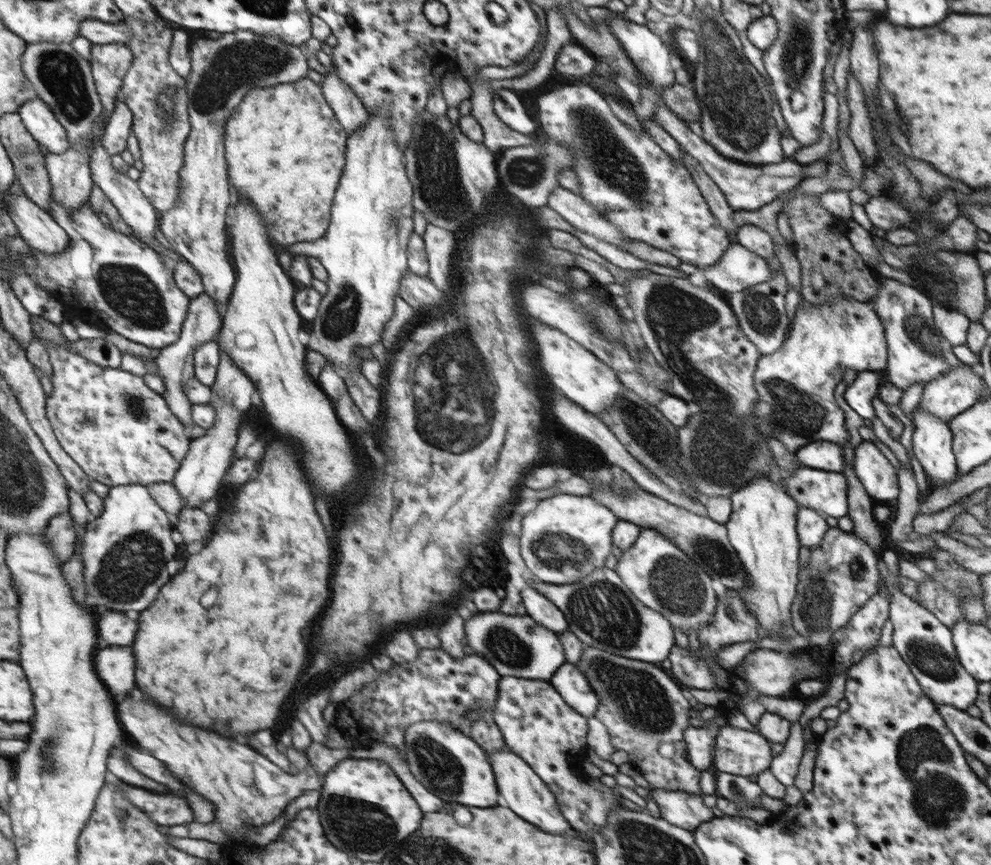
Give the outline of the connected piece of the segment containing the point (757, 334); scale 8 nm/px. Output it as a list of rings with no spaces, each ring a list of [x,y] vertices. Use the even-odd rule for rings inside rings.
[[[781,269],[778,275],[762,284],[726,296],[726,301],[732,306],[737,321],[740,322],[741,331],[754,341],[754,344],[758,344],[758,352],[762,354],[774,354],[788,339],[789,327],[792,325],[784,309],[787,290],[786,277]]]

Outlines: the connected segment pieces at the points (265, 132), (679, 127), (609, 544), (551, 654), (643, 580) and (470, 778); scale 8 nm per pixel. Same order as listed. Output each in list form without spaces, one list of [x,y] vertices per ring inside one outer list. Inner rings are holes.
[[[306,78],[298,83],[256,88],[230,116],[226,126],[230,154],[230,180],[242,196],[250,196],[270,220],[270,237],[281,250],[294,244],[318,241],[332,226],[338,186],[346,170],[346,144],[349,136],[337,112],[329,103],[323,86]]]
[[[656,106],[653,120],[656,120],[658,126],[662,126],[670,136],[673,136],[679,142],[683,152],[690,154],[695,160],[698,160],[698,163],[702,164],[706,174],[709,174],[710,178],[714,180],[716,186],[720,188],[725,196],[727,203],[735,211],[756,210],[772,201],[772,199],[776,199],[782,193],[794,190],[794,188],[800,186],[804,179],[804,174],[802,174],[804,165],[799,164],[793,158],[783,160],[780,163],[751,165],[734,162],[721,156],[706,140],[692,132],[688,125],[682,119],[676,117],[666,106]]]
[[[570,493],[546,498],[521,520],[525,566],[536,574],[538,581],[548,584],[572,584],[585,579],[598,568],[607,568],[610,556],[618,552],[613,535],[619,522],[613,510],[590,495],[573,496]]]
[[[480,611],[466,620],[466,644],[472,647],[474,654],[484,657],[494,665],[503,677],[524,677],[528,680],[549,681],[558,670],[566,663],[562,641],[554,634],[552,629],[538,624],[528,614],[504,614],[504,612]]]
[[[642,529],[637,542],[618,559],[614,572],[638,600],[661,612],[671,625],[681,629],[687,636],[688,629],[699,631],[710,619],[714,619],[718,600],[712,590],[710,576],[678,544],[657,530]]]
[[[425,720],[406,729],[405,742],[407,765],[412,776],[432,794],[444,802],[458,802],[478,808],[496,806],[498,790],[493,765],[489,762],[488,753],[472,737],[448,723]]]

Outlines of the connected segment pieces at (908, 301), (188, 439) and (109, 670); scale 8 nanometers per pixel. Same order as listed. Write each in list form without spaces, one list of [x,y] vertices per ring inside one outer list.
[[[878,277],[877,296],[872,307],[877,310],[885,325],[885,336],[889,344],[888,363],[882,370],[885,382],[904,391],[914,383],[926,384],[964,363],[953,353],[954,346],[936,328],[934,304],[916,288],[892,278]]]
[[[39,336],[37,338],[50,352],[54,369],[52,378],[54,390],[48,398],[48,417],[62,446],[97,481],[97,485],[112,488],[127,484],[174,482],[194,440],[186,425],[170,408],[166,397],[150,387],[145,376],[128,372],[122,367],[102,367],[64,343],[41,339]]]
[[[110,646],[100,650],[98,668],[102,668],[102,680],[112,694],[130,694],[138,686],[138,660],[132,646]]]

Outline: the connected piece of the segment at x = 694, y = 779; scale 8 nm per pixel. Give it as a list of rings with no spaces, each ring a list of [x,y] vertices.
[[[588,644],[582,645],[584,645],[584,652],[577,662],[577,666],[585,673],[594,692],[600,696],[601,704],[596,712],[596,718],[608,729],[614,748],[625,750],[628,753],[629,762],[649,782],[652,789],[684,791],[693,795],[702,795],[702,770],[690,761],[687,744],[684,740],[684,732],[691,725],[690,712],[694,712],[695,704],[692,702],[696,702],[690,695],[682,692],[682,690],[686,690],[686,684],[682,684],[682,681],[679,681],[672,671],[668,672],[662,668],[661,663],[650,664],[627,659],[611,652],[596,650]]]

